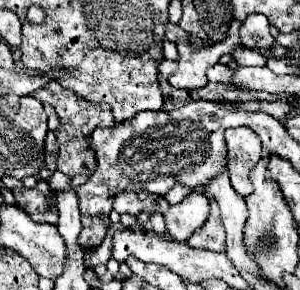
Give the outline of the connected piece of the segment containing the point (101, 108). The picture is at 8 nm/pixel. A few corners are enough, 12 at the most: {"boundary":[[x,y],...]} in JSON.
{"boundary":[[47,83],[35,99],[57,111],[57,169],[93,173],[91,131],[111,107]]}

